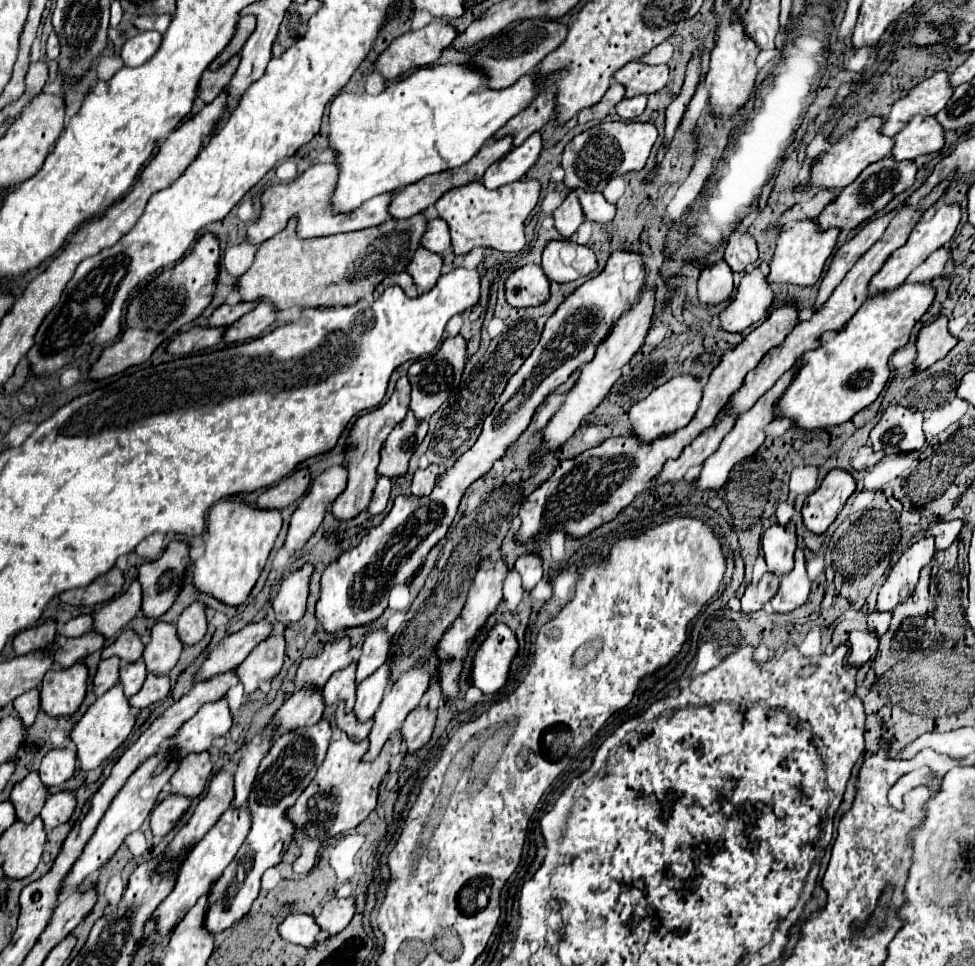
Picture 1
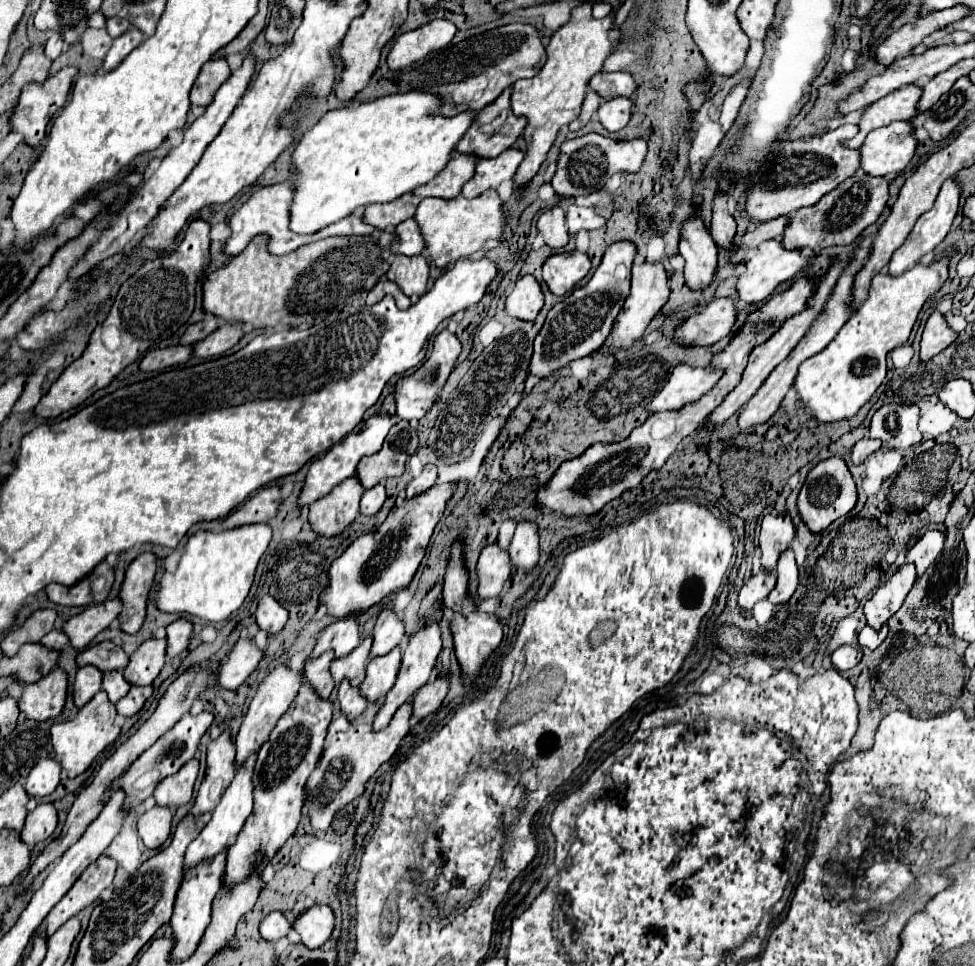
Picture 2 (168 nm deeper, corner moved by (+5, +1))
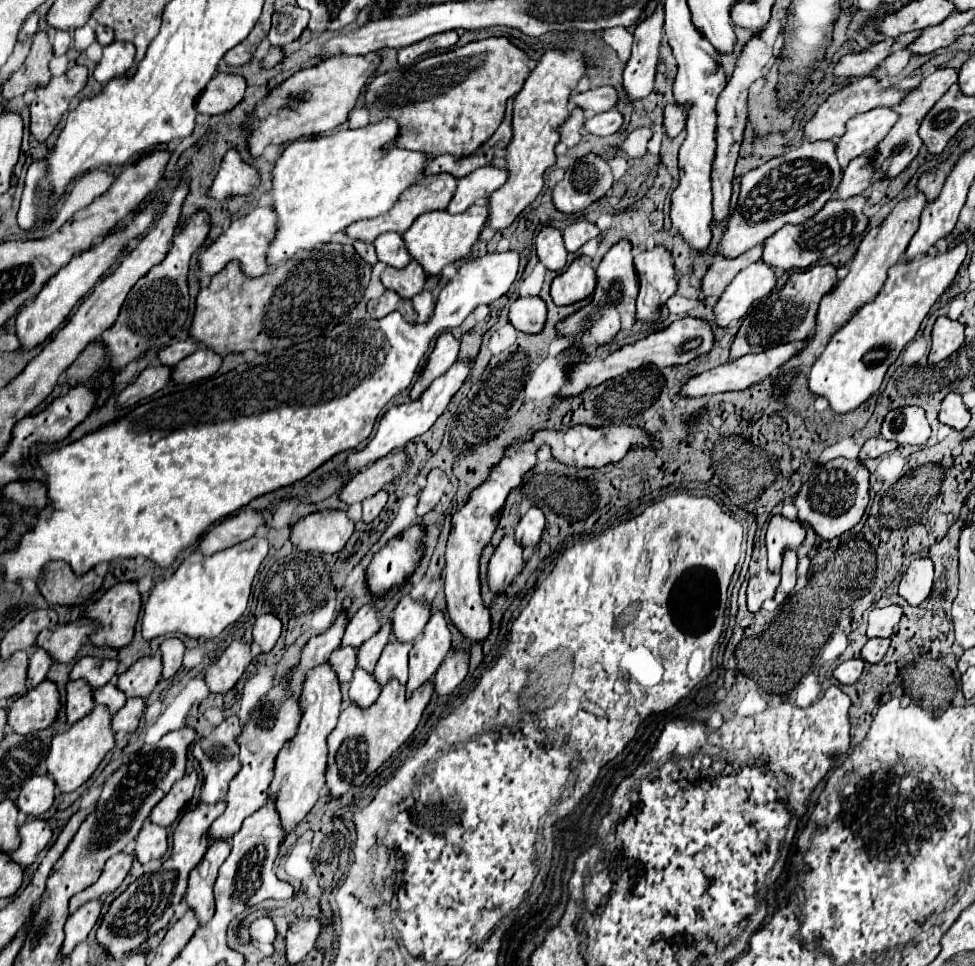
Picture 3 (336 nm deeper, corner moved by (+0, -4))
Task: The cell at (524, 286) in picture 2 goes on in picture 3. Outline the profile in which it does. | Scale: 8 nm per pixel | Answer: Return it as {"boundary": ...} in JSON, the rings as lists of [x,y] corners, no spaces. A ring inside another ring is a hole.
{"boundary":[[[518,297],[510,307],[510,323],[522,333],[542,331],[546,321],[546,303],[540,297]]]}

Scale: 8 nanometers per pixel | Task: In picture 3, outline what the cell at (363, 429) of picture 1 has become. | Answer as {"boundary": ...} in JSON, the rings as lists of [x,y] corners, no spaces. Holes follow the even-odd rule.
{"boundary":[[[324,509],[300,519],[292,529],[292,543],[302,551],[336,553],[354,531],[354,521],[342,509]]]}

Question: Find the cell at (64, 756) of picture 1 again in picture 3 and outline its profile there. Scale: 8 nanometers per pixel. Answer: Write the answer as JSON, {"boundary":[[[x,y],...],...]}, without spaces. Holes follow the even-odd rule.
{"boundary":[[[34,775],[32,779],[28,779],[20,791],[20,797],[16,799],[16,805],[20,811],[28,813],[28,815],[42,815],[44,811],[48,811],[52,807],[54,801],[54,779],[48,775]]]}

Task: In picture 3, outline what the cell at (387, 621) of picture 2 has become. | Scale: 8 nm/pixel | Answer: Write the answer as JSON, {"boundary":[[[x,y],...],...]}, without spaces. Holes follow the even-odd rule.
{"boundary":[[[404,595],[392,613],[392,639],[400,643],[414,641],[430,619],[430,605]]]}

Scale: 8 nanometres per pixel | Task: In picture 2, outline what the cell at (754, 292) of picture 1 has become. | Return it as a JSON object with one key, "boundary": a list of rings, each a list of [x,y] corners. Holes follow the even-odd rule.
{"boundary":[[[713,298],[703,312],[691,314],[675,326],[673,342],[679,346],[713,346],[731,332],[735,316],[735,298]]]}

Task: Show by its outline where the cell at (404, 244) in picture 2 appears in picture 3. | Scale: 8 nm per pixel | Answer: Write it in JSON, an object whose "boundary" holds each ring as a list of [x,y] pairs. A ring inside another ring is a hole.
{"boundary":[[[384,233],[384,235],[380,235],[374,241],[374,247],[376,247],[378,259],[384,261],[390,267],[402,269],[412,261],[412,257],[410,257],[400,233]]]}

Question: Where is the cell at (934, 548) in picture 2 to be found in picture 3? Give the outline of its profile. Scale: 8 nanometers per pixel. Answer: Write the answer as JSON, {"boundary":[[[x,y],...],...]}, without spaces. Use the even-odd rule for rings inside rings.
{"boundary":[[[930,557],[912,559],[908,569],[902,573],[898,593],[910,605],[920,605],[930,595],[932,581],[934,581],[934,563],[932,563],[932,559]]]}

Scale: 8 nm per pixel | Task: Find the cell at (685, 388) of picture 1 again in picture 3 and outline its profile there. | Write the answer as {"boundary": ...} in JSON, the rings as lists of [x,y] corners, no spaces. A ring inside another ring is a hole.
{"boundary":[[[798,341],[798,343],[786,343],[786,345],[780,345],[780,347],[772,347],[772,349],[766,349],[758,355],[744,355],[742,359],[736,359],[736,361],[730,361],[730,363],[724,363],[720,367],[714,367],[710,371],[704,371],[700,375],[694,375],[692,379],[688,379],[682,387],[680,387],[680,395],[684,397],[704,397],[704,395],[714,395],[714,393],[724,393],[724,391],[742,391],[742,389],[748,389],[750,385],[754,385],[756,381],[764,379],[766,375],[774,373],[778,367],[782,367],[792,355],[796,355],[798,347],[802,347],[804,341]]]}

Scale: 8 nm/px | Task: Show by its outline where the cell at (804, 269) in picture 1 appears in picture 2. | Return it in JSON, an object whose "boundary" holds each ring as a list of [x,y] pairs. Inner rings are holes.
{"boundary":[[[781,238],[777,240],[767,240],[763,244],[759,244],[751,254],[749,258],[745,260],[745,270],[739,274],[737,278],[737,298],[747,302],[747,304],[757,304],[757,302],[763,302],[781,282],[785,280],[791,280],[795,278],[795,274],[809,266],[809,256],[803,252],[803,250],[785,250],[781,246]]]}

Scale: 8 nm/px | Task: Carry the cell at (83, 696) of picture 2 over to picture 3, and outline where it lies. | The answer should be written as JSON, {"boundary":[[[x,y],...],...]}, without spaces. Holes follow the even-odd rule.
{"boundary":[[[84,679],[70,681],[66,685],[66,715],[68,715],[68,725],[80,721],[86,713],[94,709],[94,695],[90,685]]]}

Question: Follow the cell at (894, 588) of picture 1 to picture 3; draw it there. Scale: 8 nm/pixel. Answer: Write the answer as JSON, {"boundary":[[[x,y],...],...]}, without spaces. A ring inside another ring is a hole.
{"boundary":[[[890,605],[884,609],[874,609],[868,615],[868,637],[890,637],[892,629],[902,619],[902,607]]]}

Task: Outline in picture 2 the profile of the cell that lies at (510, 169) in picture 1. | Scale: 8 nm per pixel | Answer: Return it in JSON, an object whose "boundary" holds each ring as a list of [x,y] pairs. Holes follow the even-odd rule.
{"boundary":[[[511,148],[495,158],[479,160],[473,178],[461,188],[461,196],[475,198],[489,188],[497,188],[503,180],[511,180],[521,160],[523,160],[523,152]]]}

